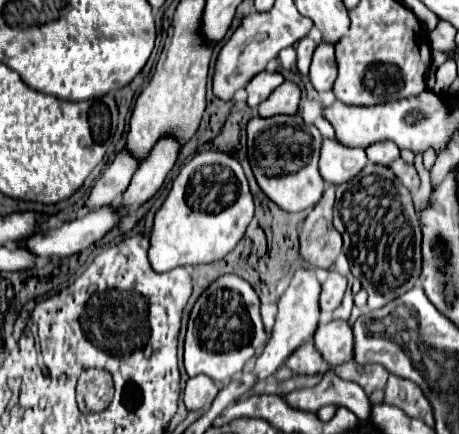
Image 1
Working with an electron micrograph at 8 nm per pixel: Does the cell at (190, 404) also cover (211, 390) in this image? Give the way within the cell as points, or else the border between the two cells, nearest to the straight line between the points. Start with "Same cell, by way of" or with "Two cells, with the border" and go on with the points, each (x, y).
Same cell, by way of (202, 394)

